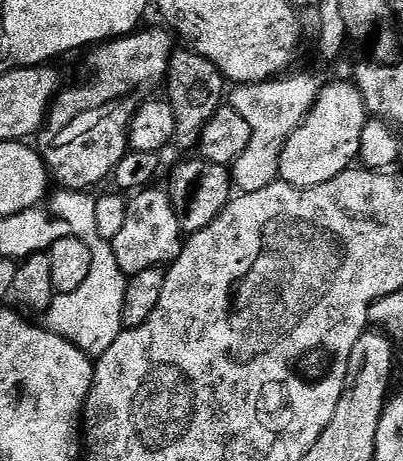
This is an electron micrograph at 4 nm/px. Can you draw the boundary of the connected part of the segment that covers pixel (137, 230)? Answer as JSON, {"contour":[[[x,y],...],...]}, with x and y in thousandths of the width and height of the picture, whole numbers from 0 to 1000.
{"contour":[[[362,406],[328,421],[305,492],[275,523],[295,579],[315,597],[417,577],[449,549],[454,508],[434,449],[407,408],[385,408]]]}

